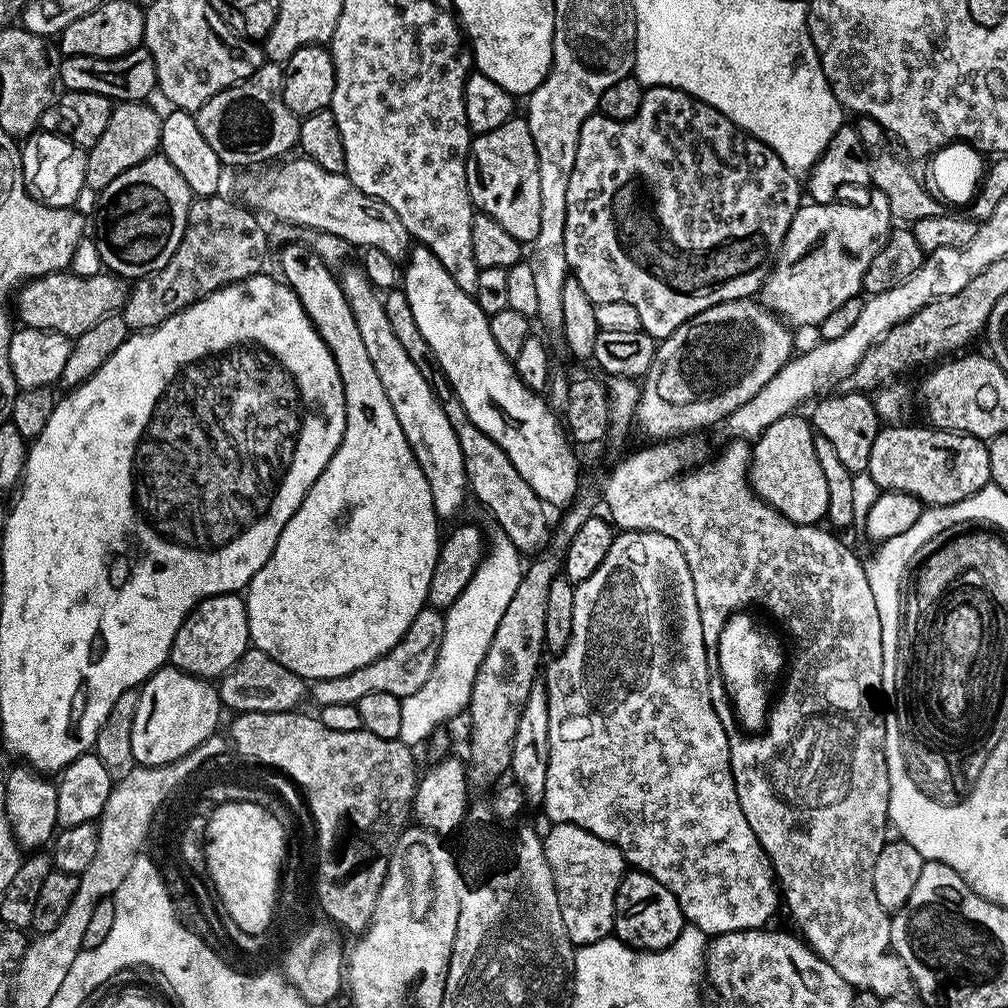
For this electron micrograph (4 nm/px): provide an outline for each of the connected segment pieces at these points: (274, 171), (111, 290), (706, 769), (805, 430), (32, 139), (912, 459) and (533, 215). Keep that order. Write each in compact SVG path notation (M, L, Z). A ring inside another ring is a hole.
M285 159L275 166L264 166L261 172L246 177L240 188L243 203L265 217L273 216L273 221L294 224L301 230L316 228L317 233L336 235L349 246L357 244L360 250L377 248L397 262L407 257L410 251L408 231L402 226L402 218L398 218L386 202L362 194L362 190L341 173L327 172L310 159L299 159Z
M71 270L51 272L29 280L15 293L14 312L25 328L57 332L71 338L80 336L103 316L119 313L128 297L129 285L115 274L78 276Z
M624 530L613 539L606 558L602 558L602 566L598 566L590 578L575 585L575 589L574 630L570 630L570 642L566 642L566 646L549 664L547 661L548 673L542 676L550 706L550 762L546 766L546 794L542 811L549 816L552 824L577 824L590 834L609 840L620 849L633 869L658 878L666 890L675 894L685 921L702 930L705 937L747 932L749 928L763 929L767 925L764 923L776 912L778 881L771 860L750 828L750 822L746 822L746 814L742 814L742 806L738 802L736 783L732 777L734 756L732 760L732 752L728 749L728 731L724 729L724 721L715 712L711 701L708 685L710 651L702 638L702 618L698 618L698 598L694 598L694 578L690 574L686 554L682 554L678 542L674 542L674 538L666 538L666 534Z
M793 414L778 418L778 422L771 424L751 445L750 487L755 495L762 497L774 510L790 518L790 522L819 525L827 517L827 486L818 454L813 448L813 439L814 429L805 417L803 420L800 414Z
M39 131L32 133L22 146L23 178L27 192L41 204L51 208L68 208L76 204L85 185L87 151L73 144L67 137Z
M884 426L870 446L870 462L866 475L876 483L877 489L885 492L905 492L924 506L953 504L970 498L978 490L990 483L990 454L985 441L977 436L965 436L958 432L946 432L942 428L900 428L904 426Z
M513 115L511 120L502 122L502 126L498 126L489 132L481 132L471 141L468 149L468 193L472 199L472 207L477 213L494 218L494 222L498 222L498 226L502 226L510 234L514 234L514 238L520 240L521 245L531 245L534 238L538 238L538 225L542 219L542 194L538 194L538 154L534 150L534 138L530 134L530 126L527 119L523 115Z

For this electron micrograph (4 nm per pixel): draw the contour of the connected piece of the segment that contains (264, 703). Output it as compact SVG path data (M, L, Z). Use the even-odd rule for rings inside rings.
M250 646L234 662L230 671L225 672L217 683L221 705L231 713L241 712L295 712L309 695L309 685L294 670L286 670L282 662L274 662L270 654Z

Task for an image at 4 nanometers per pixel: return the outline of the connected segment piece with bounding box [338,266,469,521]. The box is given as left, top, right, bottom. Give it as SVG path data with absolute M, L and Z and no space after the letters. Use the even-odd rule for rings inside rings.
M363 267L348 268L344 273L341 271L338 279L346 294L346 302L350 302L354 322L358 322L358 334L362 334L366 354L370 354L370 362L374 362L374 371L382 381L382 390L386 390L386 398L390 398L390 406L394 406L398 426L402 426L402 434L406 434L406 442L410 442L410 450L418 466L422 466L422 474L426 474L426 486L430 486L436 515L441 521L448 520L459 514L464 504L464 492L466 496L469 491L458 434L454 434L454 426L450 426L450 418L446 418L430 382L422 378L422 370L414 366L410 354L406 354L402 342L398 342L390 326L390 318L386 318L381 293L370 282Z

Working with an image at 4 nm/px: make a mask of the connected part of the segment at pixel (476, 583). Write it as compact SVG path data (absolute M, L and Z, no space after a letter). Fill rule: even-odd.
M493 531L490 543L486 548L486 555L480 561L474 578L458 594L458 598L444 612L444 633L442 634L442 646L438 650L438 658L434 670L430 670L430 678L426 678L426 686L414 694L402 699L402 730L400 738L403 744L417 746L427 741L436 731L445 727L447 720L452 720L456 715L463 713L470 702L470 694L474 686L474 678L478 678L478 666L482 666L482 658L486 658L486 650L490 650L490 642L494 638L494 630L498 630L498 622L502 622L502 614L506 614L506 606L510 606L510 598L514 598L514 590L518 590L518 582L522 571L522 554L506 538L502 531Z

